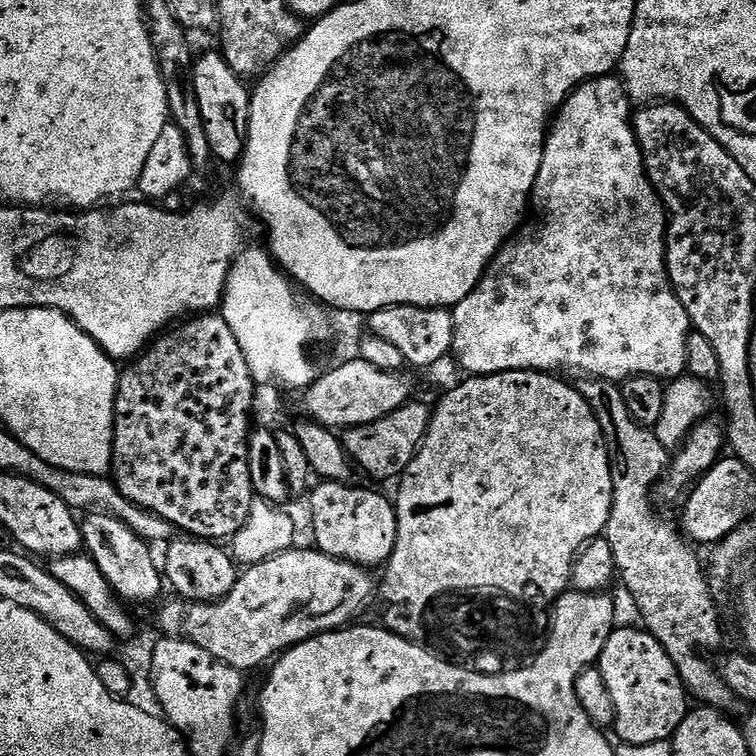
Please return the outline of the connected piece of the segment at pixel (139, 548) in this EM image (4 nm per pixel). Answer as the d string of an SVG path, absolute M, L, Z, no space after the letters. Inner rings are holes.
M85 515L82 527L87 555L97 564L98 570L102 570L102 574L108 579L119 599L129 605L152 603L155 605L161 599L159 596L163 594L164 588L166 592L166 580L162 575L158 556L152 553L154 548L151 543L134 534L134 530L112 515Z

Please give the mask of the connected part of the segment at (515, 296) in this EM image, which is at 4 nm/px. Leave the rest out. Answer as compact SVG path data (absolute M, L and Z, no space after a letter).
M609 74L596 76L579 84L556 113L548 129L548 135L544 137L542 166L538 170L538 178L534 182L530 197L530 219L488 263L488 268L483 278L476 283L474 291L451 309L454 318L451 355L456 356L457 362L465 368L465 373L474 376L493 376L499 372L564 374L567 368L577 368L585 377L613 382L623 382L632 376L657 376L665 382L683 377L688 366L686 346L690 325L686 310L678 294L672 289L668 277L666 237L669 223L670 216L665 209L664 201L652 185L648 167L644 164L644 151L640 149L634 127L634 104L624 88L623 79Z

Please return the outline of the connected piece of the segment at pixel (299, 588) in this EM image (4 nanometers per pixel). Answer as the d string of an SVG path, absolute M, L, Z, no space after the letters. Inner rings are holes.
M291 547L288 551L271 556L269 560L263 560L261 564L253 564L245 567L236 577L234 590L226 594L226 598L212 600L209 604L193 603L192 608L184 616L185 605L164 604L160 608L161 633L176 638L181 635L180 627L184 624L183 635L193 640L202 650L206 650L214 658L218 658L226 666L239 668L241 673L248 674L251 668L259 664L267 665L275 661L277 657L288 649L301 644L303 640L309 640L312 636L321 636L323 632L335 632L351 625L352 620L368 603L373 603L374 593L378 584L367 567L352 564L348 560L335 560L333 556L327 556L325 552L310 549L298 549Z

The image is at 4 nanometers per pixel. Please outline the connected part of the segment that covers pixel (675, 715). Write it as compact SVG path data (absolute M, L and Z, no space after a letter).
M617 627L606 642L598 661L602 678L606 678L606 686L614 698L616 723L614 732L626 744L653 744L663 740L671 741L678 730L678 726L688 717L690 711L689 693L686 691L680 671L676 664L666 654L666 650L652 637L652 633L643 627L623 628Z

